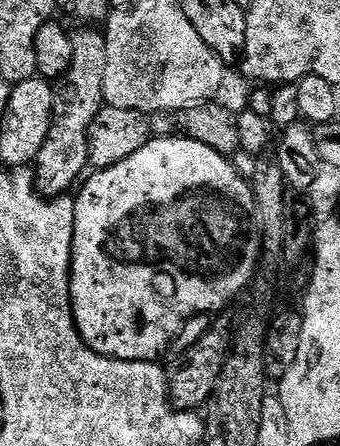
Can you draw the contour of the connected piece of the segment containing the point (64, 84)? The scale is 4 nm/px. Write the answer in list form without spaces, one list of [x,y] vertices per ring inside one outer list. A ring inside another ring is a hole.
[[[78,29],[73,32],[73,37],[72,65],[57,84],[48,141],[44,141],[44,149],[40,149],[32,167],[38,192],[47,199],[65,196],[69,192],[66,190],[83,178],[82,170],[87,170],[90,161],[88,129],[104,105],[104,65],[108,65],[106,36],[98,29]]]

